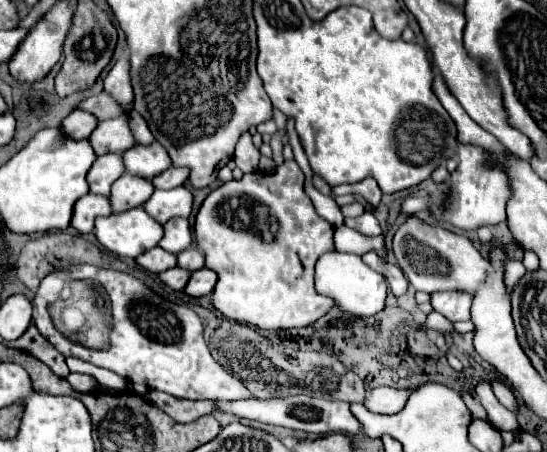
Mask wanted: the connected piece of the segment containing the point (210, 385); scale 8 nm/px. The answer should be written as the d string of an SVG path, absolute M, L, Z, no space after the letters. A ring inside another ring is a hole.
M73 264L67 270L51 272L47 278L43 278L39 286L39 294L35 296L35 316L33 322L55 344L63 356L77 356L83 358L99 368L107 368L125 380L133 384L145 384L153 390L161 390L179 398L189 400L239 400L249 396L245 388L233 388L231 386L231 374L213 360L205 340L203 340L203 324L201 318L187 306L173 304L159 294L155 294L149 286L145 286L139 278L119 272L119 270L107 270L97 268L93 264ZM67 280L97 280L105 286L111 304L115 304L113 310L113 324L111 324L111 344L107 350L91 350L77 342L71 342L65 338L51 322L51 316L47 312L47 306L59 296Z

